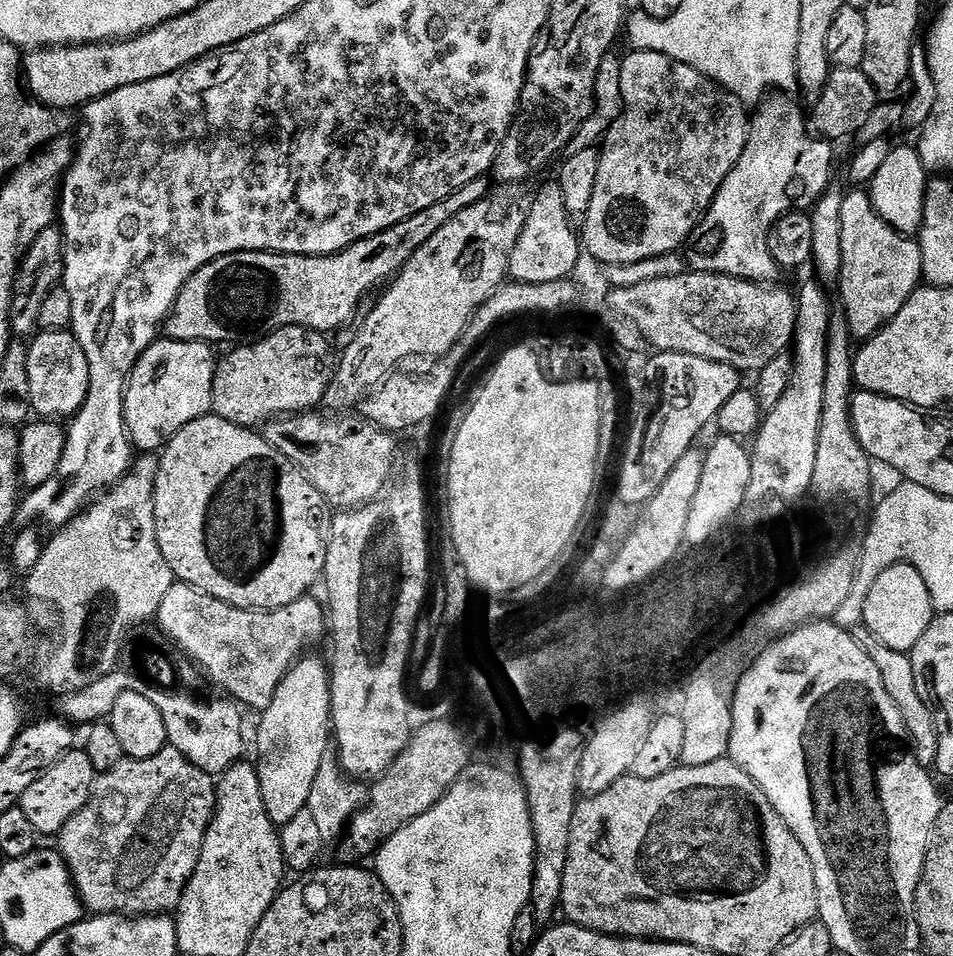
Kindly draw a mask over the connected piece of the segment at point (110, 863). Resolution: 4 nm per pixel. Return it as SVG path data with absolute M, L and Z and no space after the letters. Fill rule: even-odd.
M171 746L154 754L154 758L141 760L126 758L118 766L114 766L114 770L97 775L96 781L92 783L92 797L88 800L88 805L78 814L74 814L74 818L70 818L70 822L66 822L66 826L58 834L58 841L60 840L58 851L66 862L68 872L72 875L72 883L76 885L76 892L80 895L80 902L85 909L92 914L119 914L129 918L175 913L180 906L180 899L186 890L188 879L198 866L206 830L216 813L216 785L217 781L210 773L195 768L177 748Z

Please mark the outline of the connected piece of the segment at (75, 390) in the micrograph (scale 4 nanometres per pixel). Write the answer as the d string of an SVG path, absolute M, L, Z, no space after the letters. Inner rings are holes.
M41 331L28 344L28 369L30 370L30 402L32 411L37 417L55 421L64 418L60 416L71 418L86 402L90 390L90 366L86 362L86 354L82 346L71 331Z

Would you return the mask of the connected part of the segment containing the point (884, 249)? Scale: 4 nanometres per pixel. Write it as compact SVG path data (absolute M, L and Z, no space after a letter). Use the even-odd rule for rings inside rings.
M849 191L842 202L842 270L838 287L844 303L842 315L848 321L853 341L863 342L878 335L921 287L923 274L919 243L895 232L876 213L867 191Z

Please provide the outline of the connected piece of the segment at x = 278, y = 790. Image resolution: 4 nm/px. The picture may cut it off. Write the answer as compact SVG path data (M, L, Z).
M308 654L296 661L284 680L274 690L270 706L259 713L260 725L256 728L256 773L262 786L262 802L266 802L266 814L270 814L272 823L283 826L297 817L298 812L307 807L311 786L317 777L322 754L330 747L332 732L332 682L330 668L318 657Z

